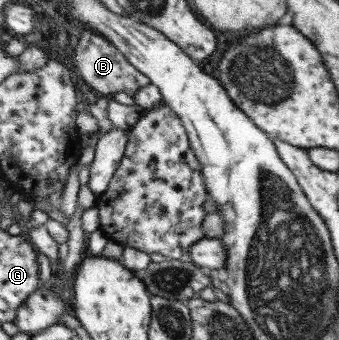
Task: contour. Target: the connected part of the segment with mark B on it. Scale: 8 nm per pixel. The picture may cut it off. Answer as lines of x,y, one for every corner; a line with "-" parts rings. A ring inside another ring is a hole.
87,27
83,28
82,36
78,40
78,46
74,50
74,65
84,82
89,85
94,93
101,97
105,95
109,98
115,93
121,92
132,97
139,89
152,84
140,70
128,61
125,55
121,53
121,50
112,45
108,37

